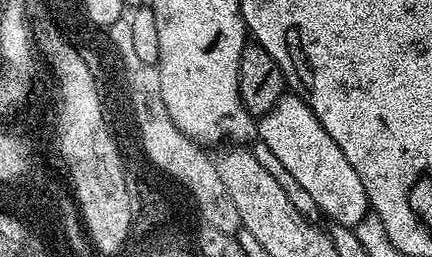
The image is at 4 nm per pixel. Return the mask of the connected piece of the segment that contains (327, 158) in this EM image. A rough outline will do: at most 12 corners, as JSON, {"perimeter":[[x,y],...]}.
{"perimeter":[[303,96],[279,97],[260,137],[338,224],[368,196]]}

